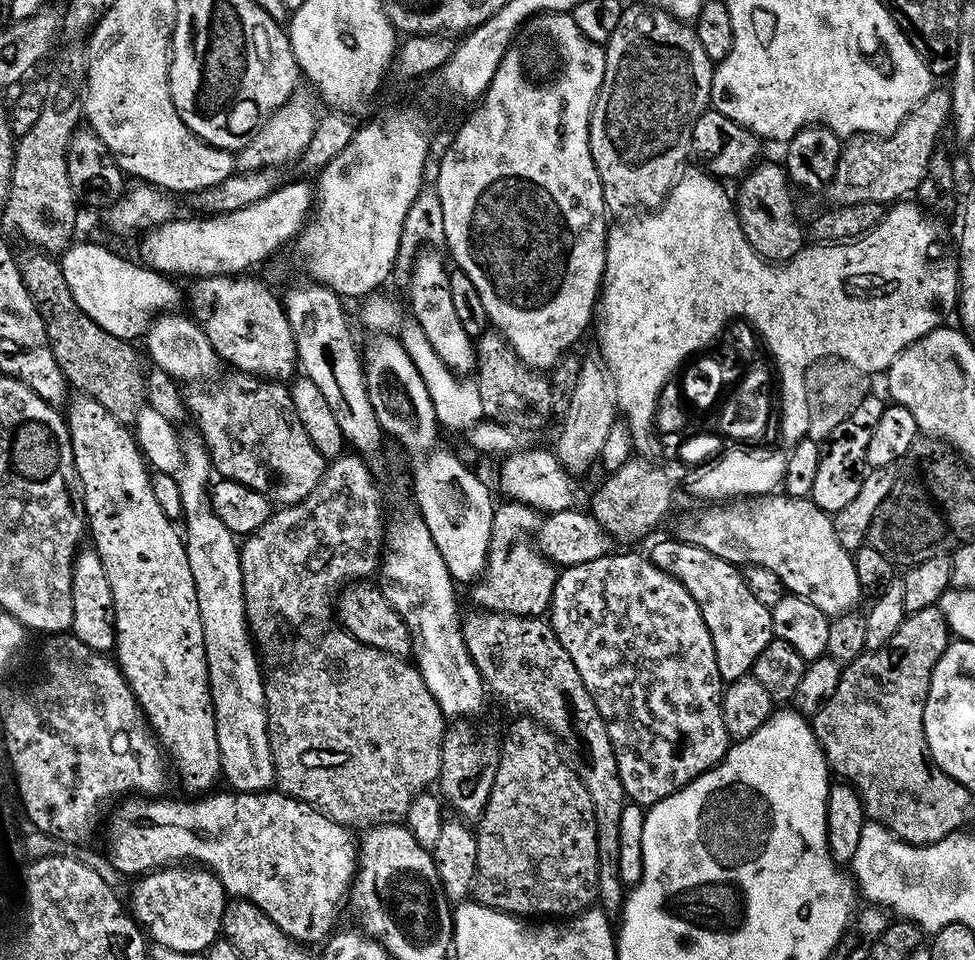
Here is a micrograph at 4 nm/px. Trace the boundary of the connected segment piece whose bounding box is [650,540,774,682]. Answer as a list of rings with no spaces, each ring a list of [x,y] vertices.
[[[668,540],[650,552],[652,563],[659,566],[666,574],[674,577],[698,602],[702,618],[710,630],[714,650],[718,658],[720,676],[726,682],[740,680],[755,669],[762,650],[772,643],[772,609],[762,606],[754,594],[750,594],[743,571],[737,565],[726,562],[710,550],[702,550],[687,542],[679,544]]]

